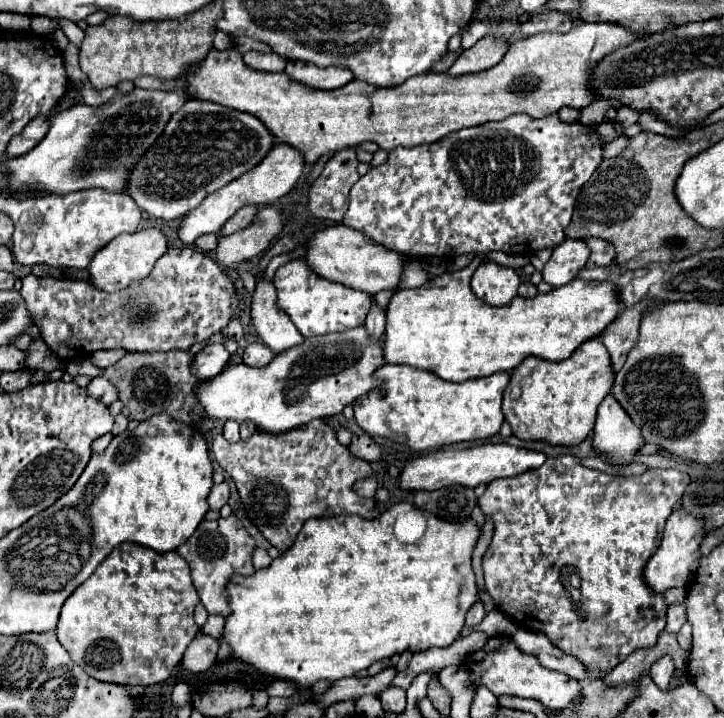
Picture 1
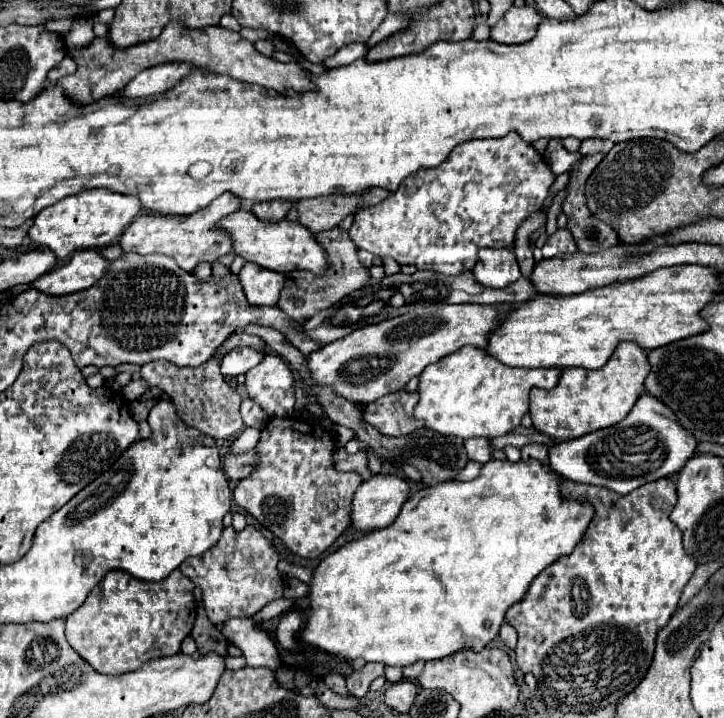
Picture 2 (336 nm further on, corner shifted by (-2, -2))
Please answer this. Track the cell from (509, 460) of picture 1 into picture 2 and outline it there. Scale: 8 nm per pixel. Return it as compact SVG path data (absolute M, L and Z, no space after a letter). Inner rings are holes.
M374 475L354 495L352 527L372 531L390 525L410 495L410 483L400 475Z

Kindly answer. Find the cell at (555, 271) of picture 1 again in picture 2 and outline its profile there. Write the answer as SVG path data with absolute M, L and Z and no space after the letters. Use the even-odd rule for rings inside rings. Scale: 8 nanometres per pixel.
M558 229L554 235L550 235L542 247L542 255L546 259L558 255L558 253L574 253L576 251L576 243L574 243L574 237L570 235L568 229Z

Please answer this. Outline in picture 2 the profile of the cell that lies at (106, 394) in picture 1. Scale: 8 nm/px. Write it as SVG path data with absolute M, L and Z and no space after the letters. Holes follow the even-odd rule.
M138 379L138 381L130 381L128 385L124 385L120 393L122 393L124 399L128 399L128 401L136 401L146 389L150 389L150 385L148 385L148 383L142 383L142 379Z

